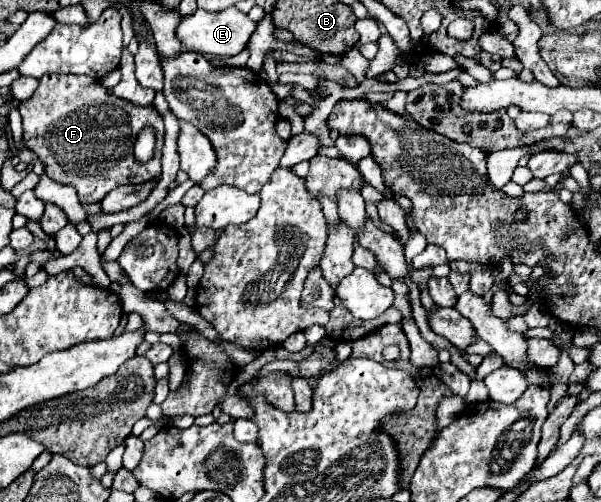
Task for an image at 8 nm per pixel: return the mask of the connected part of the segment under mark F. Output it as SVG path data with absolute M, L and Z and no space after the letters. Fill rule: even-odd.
M45 74L35 94L19 104L19 114L23 116L27 146L45 164L45 174L55 182L73 186L81 204L101 202L121 184L141 184L161 176L163 116L153 104L133 106L133 102L113 96L95 78ZM143 126L153 126L157 132L155 160L149 164L137 164L133 158L133 144Z

